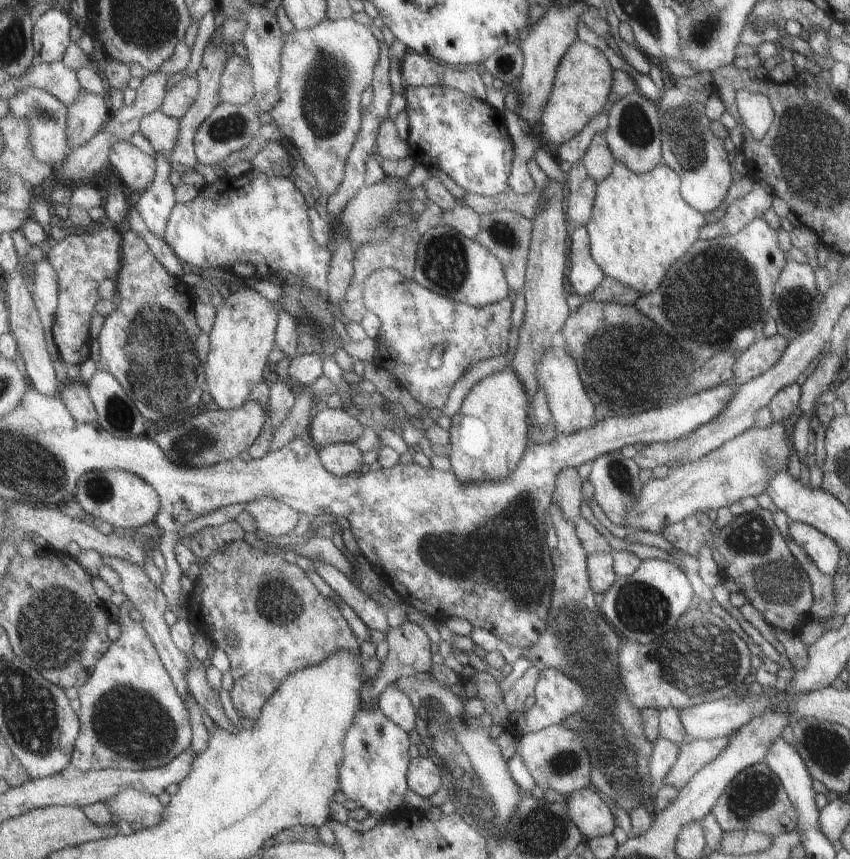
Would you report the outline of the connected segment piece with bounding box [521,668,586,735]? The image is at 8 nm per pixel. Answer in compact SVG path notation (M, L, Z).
M556 668L540 672L534 694L536 702L524 712L526 726L522 728L521 735L550 725L560 725L568 716L580 712L586 704L582 686Z

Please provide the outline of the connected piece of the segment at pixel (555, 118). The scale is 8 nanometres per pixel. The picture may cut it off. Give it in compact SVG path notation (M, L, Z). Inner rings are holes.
M580 39L572 42L558 65L552 94L542 110L542 122L539 126L542 141L546 144L560 145L580 134L580 130L584 130L592 118L602 112L610 96L612 82L614 68L610 66L608 58L598 48Z

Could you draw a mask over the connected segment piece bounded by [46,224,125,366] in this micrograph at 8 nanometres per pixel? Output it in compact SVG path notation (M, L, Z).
M108 224L106 229L94 234L70 234L69 237L60 238L59 243L46 255L60 276L62 290L54 336L63 359L70 365L81 366L91 358L90 324L98 304L104 299L100 297L98 287L105 280L116 281L120 276L124 262L124 233L123 228Z

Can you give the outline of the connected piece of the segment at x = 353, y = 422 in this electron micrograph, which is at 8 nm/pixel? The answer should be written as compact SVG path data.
M326 407L315 412L309 441L319 449L334 443L355 443L364 434L366 426L344 408Z

